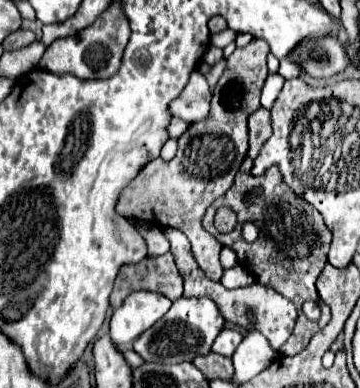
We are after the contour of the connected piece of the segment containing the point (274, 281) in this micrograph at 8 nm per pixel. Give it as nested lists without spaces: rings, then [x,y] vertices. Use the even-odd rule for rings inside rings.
[[[260,107],[258,111],[254,111],[248,119],[248,129],[250,129],[250,149],[248,149],[248,155],[236,175],[236,181],[234,185],[226,191],[226,195],[222,195],[220,199],[216,199],[204,219],[202,219],[202,225],[208,233],[212,233],[222,245],[230,247],[232,251],[236,251],[238,255],[238,261],[240,265],[248,267],[248,271],[254,273],[256,281],[276,289],[278,293],[282,293],[284,297],[288,297],[290,301],[294,301],[294,305],[298,307],[298,321],[296,321],[296,327],[294,327],[294,333],[290,335],[290,339],[280,347],[280,353],[282,355],[296,355],[300,353],[310,337],[314,333],[318,333],[328,321],[330,321],[330,307],[326,303],[320,301],[318,297],[318,291],[316,291],[316,279],[320,275],[320,271],[324,269],[326,265],[326,257],[328,257],[328,249],[330,249],[330,241],[332,241],[332,235],[328,231],[328,227],[324,225],[324,219],[320,217],[320,213],[308,205],[308,201],[300,195],[296,195],[284,181],[282,177],[254,177],[250,173],[252,165],[254,165],[254,159],[258,157],[258,151],[262,149],[264,141],[268,141],[268,137],[272,135],[272,125],[270,125],[270,111]],[[250,191],[258,191],[256,197],[250,197]],[[220,207],[230,207],[236,215],[238,215],[238,225],[232,233],[220,233],[216,231],[214,227],[214,213],[220,209]],[[244,221],[252,221],[260,235],[254,243],[246,243],[242,239],[242,223]],[[280,251],[284,255],[284,261],[280,261]],[[304,301],[316,301],[322,309],[322,315],[320,319],[316,321],[310,321],[304,317],[302,313],[302,303]]]

